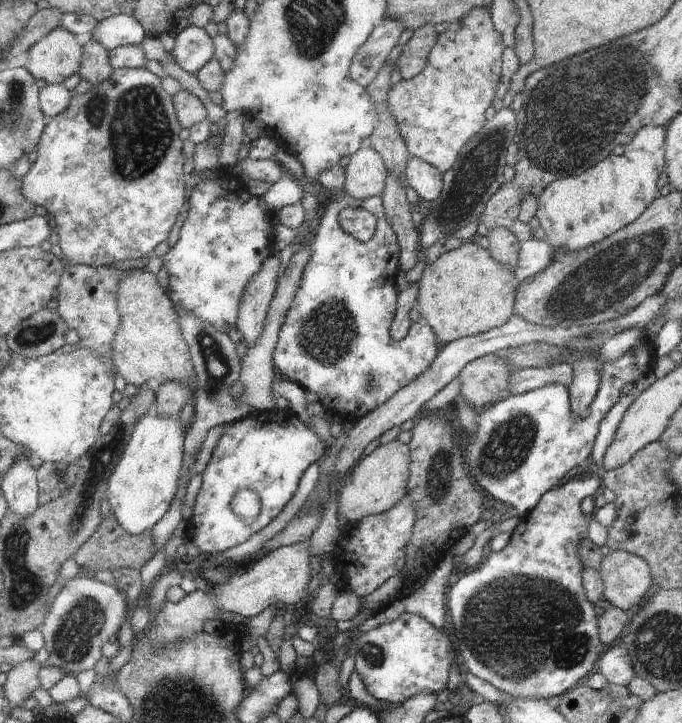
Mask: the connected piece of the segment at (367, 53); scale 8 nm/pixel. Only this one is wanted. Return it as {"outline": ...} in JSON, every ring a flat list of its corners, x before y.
{"outline":[[398,19,384,20,377,27,369,42,354,57,351,75,358,84,369,88,379,77,404,30,404,23]]}

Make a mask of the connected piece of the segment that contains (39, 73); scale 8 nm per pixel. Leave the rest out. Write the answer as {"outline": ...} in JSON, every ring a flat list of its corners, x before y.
{"outline":[[60,27,38,41,30,50,28,69,38,79,63,85,74,74,80,74,85,47,70,29]]}

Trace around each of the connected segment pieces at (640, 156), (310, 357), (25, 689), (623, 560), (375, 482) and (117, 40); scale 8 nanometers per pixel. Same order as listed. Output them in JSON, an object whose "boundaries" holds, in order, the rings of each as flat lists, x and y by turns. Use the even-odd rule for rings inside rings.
{"boundaries":[[[643,126,626,145,624,155,608,156,580,176,551,182,539,194,535,216,540,220,547,239,519,242,519,259,514,272,517,282,544,270,558,248,581,251,608,238,634,222,658,198,658,180,665,169,665,130,665,127]],[[345,193,330,197,327,208,313,231,313,255,296,300,284,321,275,352,275,365,280,374,300,384,304,389,315,392,325,410,339,415,344,425,346,422,356,424,365,419,396,396,402,387,406,388,429,371,443,347,437,332,424,319,413,322,410,334,404,340,397,341,391,334,393,321,397,319,399,312,401,296,401,292,396,288,399,283,398,274,404,268,401,261,401,241,390,226,386,213,385,200,382,197,370,197,367,203],[350,206,367,207,377,215,377,235,370,242,358,240,341,225,341,212],[370,376,376,385,372,391,368,391]],[[36,658,28,659,8,672,8,681,4,685,7,697,13,706,24,706,24,702,34,696,41,682,41,663]],[[610,552,598,571,605,586,605,600,623,611,634,610,655,589,648,563,631,552]],[[392,441,365,456,358,466,344,478,339,495,339,518,344,517,356,525,370,515,379,515,399,505,409,493,413,450,410,444]],[[109,15,91,35,111,51,123,46,142,46,146,36,150,36,144,25,130,15]]]}

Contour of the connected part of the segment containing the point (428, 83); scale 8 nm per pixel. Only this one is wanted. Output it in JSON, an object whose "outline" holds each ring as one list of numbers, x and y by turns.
{"outline":[[476,7,474,10,470,11,464,19,457,20,453,22,445,32,441,34,441,38,438,39,438,44,436,48,430,53,429,62,426,65,422,74,415,76,413,79,404,78,400,83,393,85,389,92,389,106,393,117,397,120,399,124,399,129,404,135,404,138,407,140,411,156,418,157,419,159,428,161,431,165,437,166,443,173,447,173,449,170,454,168,454,161,458,158,462,146,472,138,475,134,478,134,478,131,484,123,486,122,486,116,484,112,488,110,490,102,494,100,496,96,496,86,500,82,500,66,502,66,502,35,501,31,493,23,492,14,486,7]]}

